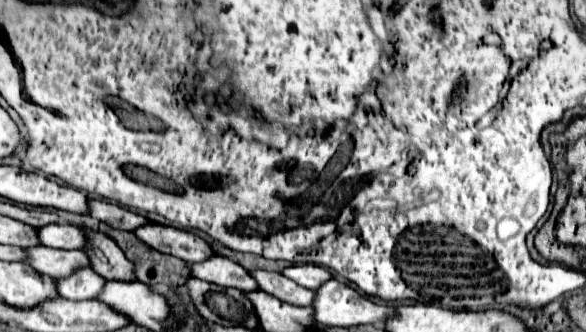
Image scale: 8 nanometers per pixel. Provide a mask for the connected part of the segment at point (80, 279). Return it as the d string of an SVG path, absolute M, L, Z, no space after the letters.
M82 269L68 279L58 279L60 295L72 301L96 299L102 293L104 285L106 285L106 279L92 269Z

